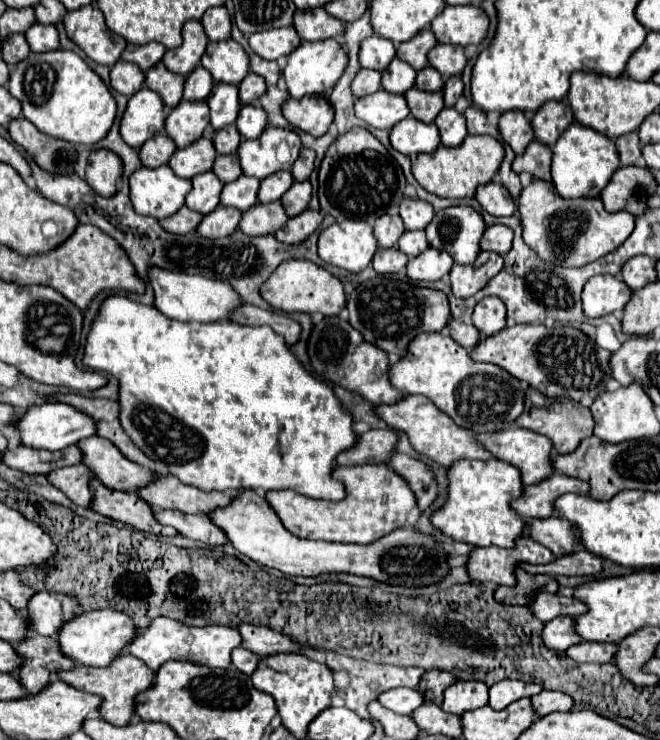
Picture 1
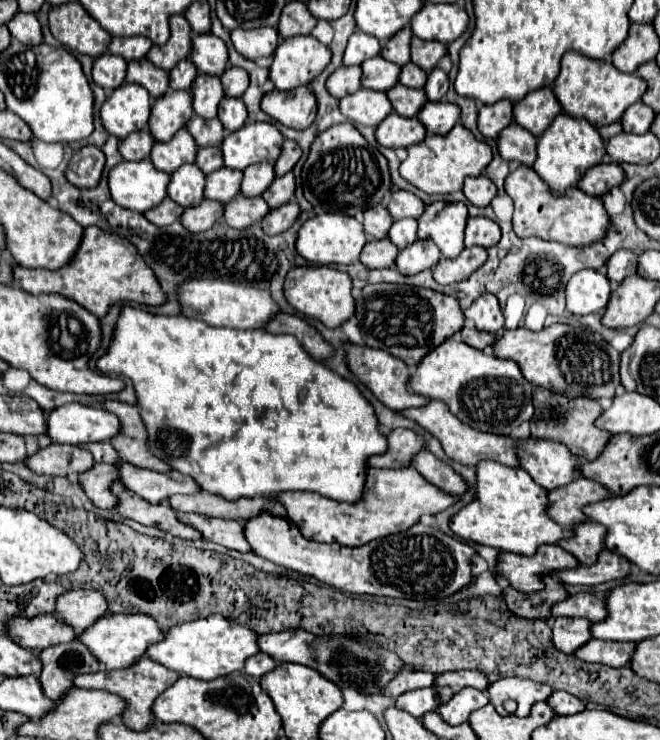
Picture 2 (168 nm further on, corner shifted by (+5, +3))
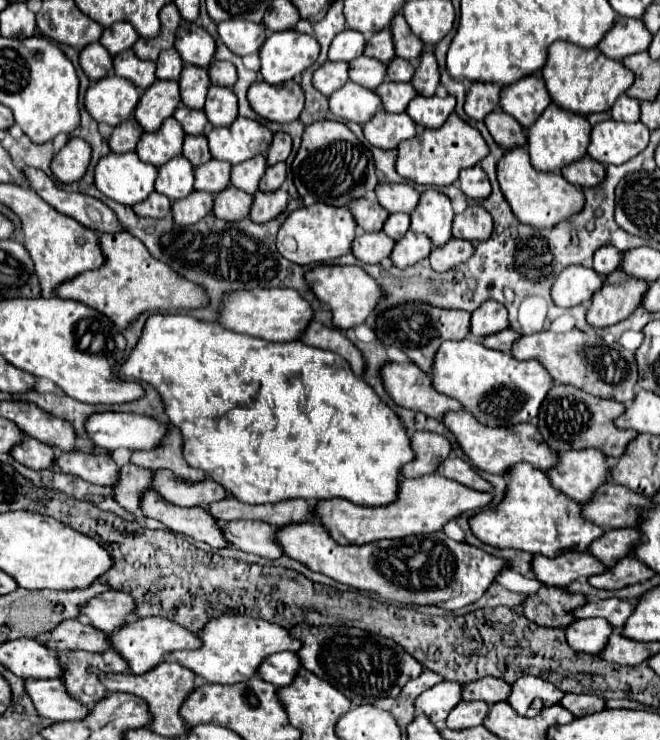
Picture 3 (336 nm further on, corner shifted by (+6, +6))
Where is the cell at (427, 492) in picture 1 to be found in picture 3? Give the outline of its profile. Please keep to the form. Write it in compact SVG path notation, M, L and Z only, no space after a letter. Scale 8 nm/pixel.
M449 457L449 461L445 461L445 465L441 465L441 469L437 469L439 475L447 477L447 479L453 479L461 485L467 485L471 489L477 489L477 491L493 491L493 485L489 481L485 481L477 471L473 471L473 467L459 459L459 457Z

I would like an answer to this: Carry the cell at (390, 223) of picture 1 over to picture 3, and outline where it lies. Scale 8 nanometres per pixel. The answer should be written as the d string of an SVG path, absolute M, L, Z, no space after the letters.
M367 197L351 201L349 209L355 217L355 223L363 231L381 231L383 223L389 215L389 213L385 213L385 209L381 209L381 205L377 205L377 201L369 201Z

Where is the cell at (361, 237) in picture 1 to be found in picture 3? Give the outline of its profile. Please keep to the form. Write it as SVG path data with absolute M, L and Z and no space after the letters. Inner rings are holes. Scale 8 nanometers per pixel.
M315 203L311 207L299 207L293 213L287 215L283 221L279 233L277 233L277 251L297 263L297 265L309 265L309 263L325 263L329 259L337 259L351 251L351 243L355 239L355 221L347 207L333 207L333 205L321 205ZM289 239L295 241L295 249L289 249Z

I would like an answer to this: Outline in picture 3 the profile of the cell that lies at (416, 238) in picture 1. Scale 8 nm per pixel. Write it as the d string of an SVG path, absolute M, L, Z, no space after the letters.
M391 213L383 225L383 231L391 239L399 241L409 231L409 215L407 213Z

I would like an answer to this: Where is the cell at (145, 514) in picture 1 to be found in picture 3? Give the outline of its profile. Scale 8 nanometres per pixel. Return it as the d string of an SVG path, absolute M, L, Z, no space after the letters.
M157 491L145 493L145 497L141 499L141 509L145 517L161 521L167 529L175 533L183 533L187 537L193 537L195 541L205 541L215 549L229 547L229 541L225 539L219 521L209 515L207 509L181 509L165 501Z

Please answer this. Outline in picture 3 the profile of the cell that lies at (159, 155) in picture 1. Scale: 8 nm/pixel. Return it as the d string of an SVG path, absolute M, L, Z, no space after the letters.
M129 117L127 121L123 121L121 125L113 127L113 133L109 137L109 147L113 153L127 153L127 151L135 151L135 145L141 137L143 129L141 125Z

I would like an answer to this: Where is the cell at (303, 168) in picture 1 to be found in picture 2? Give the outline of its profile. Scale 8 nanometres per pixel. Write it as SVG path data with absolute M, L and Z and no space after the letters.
M286 140L286 144L282 146L282 156L278 158L278 162L274 166L276 176L284 176L286 172L290 172L296 166L296 162L300 160L300 156L302 156L300 146L294 140Z

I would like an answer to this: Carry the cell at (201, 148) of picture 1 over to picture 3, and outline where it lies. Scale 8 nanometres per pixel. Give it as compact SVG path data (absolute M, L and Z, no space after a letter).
M169 117L165 119L165 123L161 123L157 131L141 135L141 139L137 141L135 153L141 157L141 161L159 167L181 153L183 137L185 133L177 123L177 119Z

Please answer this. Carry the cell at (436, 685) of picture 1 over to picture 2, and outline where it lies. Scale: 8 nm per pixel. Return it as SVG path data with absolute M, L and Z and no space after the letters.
M458 670L458 672L442 672L436 676L434 680L434 688L440 696L440 702L446 704L450 700L450 696L454 696L456 692L460 692L462 688L478 688L478 690L486 690L488 680L486 676L482 676L482 672L478 670Z

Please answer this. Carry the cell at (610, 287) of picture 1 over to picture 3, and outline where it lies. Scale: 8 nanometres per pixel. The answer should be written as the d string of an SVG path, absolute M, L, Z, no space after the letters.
M569 265L565 267L559 277L551 285L551 299L557 307L575 307L589 297L603 285L603 279L587 267Z

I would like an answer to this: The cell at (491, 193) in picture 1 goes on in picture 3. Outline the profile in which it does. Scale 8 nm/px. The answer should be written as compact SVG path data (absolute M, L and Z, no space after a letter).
M481 165L463 169L459 175L459 189L471 197L471 199L485 199L491 193L491 185L489 179L485 175L485 171L481 169Z

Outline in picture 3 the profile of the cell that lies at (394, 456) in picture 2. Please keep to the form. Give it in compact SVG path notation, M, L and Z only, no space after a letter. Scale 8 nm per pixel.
M417 431L411 437L411 445L413 451L417 453L417 459L405 465L403 477L423 477L435 473L437 467L451 455L449 439L437 433Z

